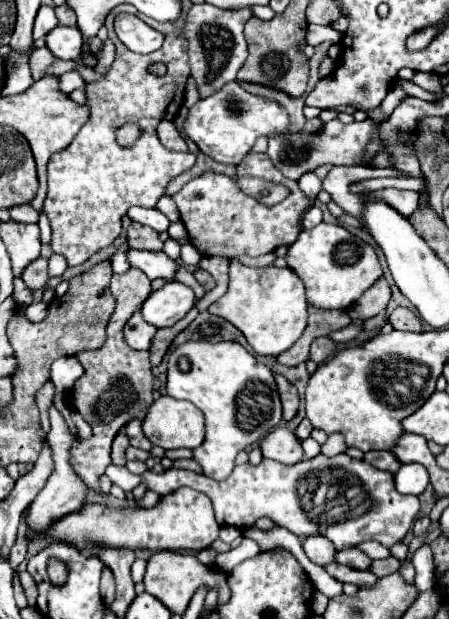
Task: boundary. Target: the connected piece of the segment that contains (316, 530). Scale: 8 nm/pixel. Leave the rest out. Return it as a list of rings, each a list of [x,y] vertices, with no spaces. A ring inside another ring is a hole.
[[[318,454],[310,460],[300,460],[292,466],[278,464],[264,458],[258,466],[242,464],[234,472],[218,482],[210,480],[204,474],[192,470],[164,470],[162,474],[152,474],[150,470],[142,476],[130,474],[124,466],[110,464],[106,476],[118,484],[122,490],[134,490],[140,482],[146,482],[150,490],[158,496],[170,494],[180,486],[190,486],[204,492],[214,506],[214,514],[220,526],[250,528],[258,518],[270,518],[276,526],[282,526],[296,536],[326,536],[336,550],[356,546],[364,540],[376,540],[382,546],[390,548],[406,536],[412,528],[416,514],[420,510],[418,496],[400,494],[394,486],[394,474],[378,470],[364,460],[354,460],[348,454],[324,456]],[[304,478],[304,488],[300,492],[300,480]]]

